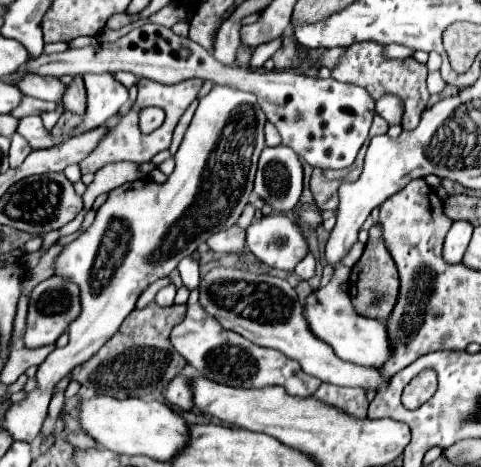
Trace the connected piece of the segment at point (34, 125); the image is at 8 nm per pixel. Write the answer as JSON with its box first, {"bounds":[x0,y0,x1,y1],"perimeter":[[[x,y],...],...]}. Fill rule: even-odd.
{"bounds":[17,116,57,150],"perimeter":[[[39,116],[21,118],[19,120],[19,126],[17,126],[17,132],[31,144],[33,150],[39,150],[39,148],[47,148],[47,146],[55,146],[57,144],[57,138],[53,138],[43,128],[43,122],[41,122]]]}

